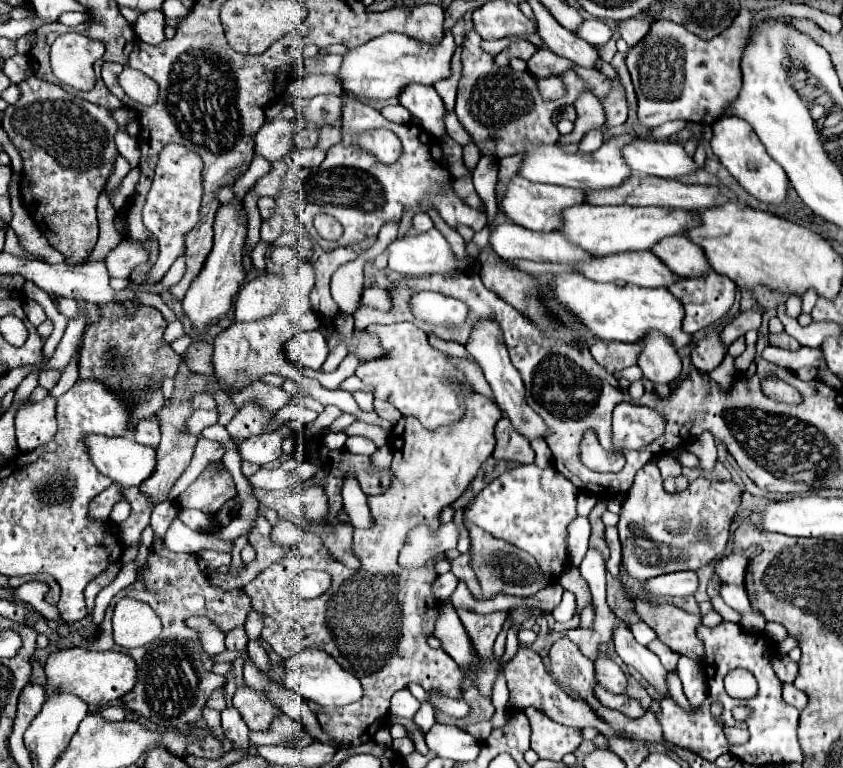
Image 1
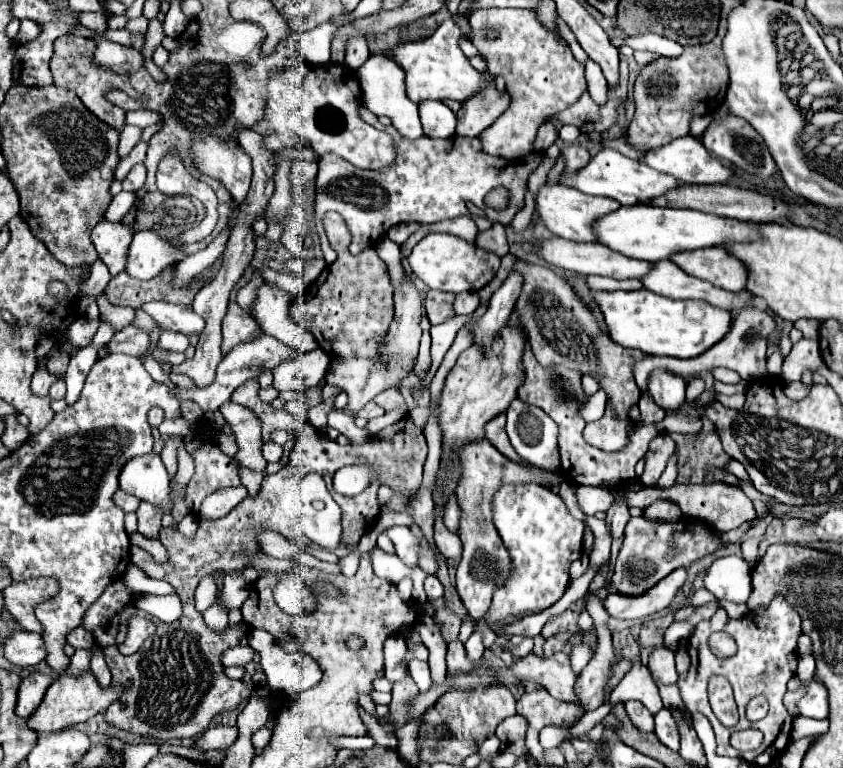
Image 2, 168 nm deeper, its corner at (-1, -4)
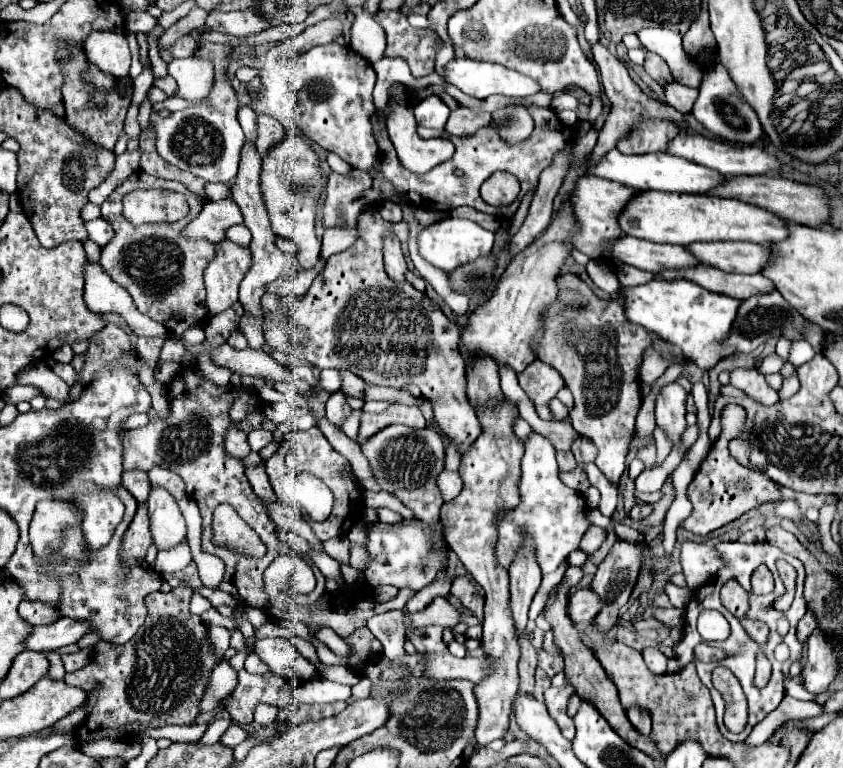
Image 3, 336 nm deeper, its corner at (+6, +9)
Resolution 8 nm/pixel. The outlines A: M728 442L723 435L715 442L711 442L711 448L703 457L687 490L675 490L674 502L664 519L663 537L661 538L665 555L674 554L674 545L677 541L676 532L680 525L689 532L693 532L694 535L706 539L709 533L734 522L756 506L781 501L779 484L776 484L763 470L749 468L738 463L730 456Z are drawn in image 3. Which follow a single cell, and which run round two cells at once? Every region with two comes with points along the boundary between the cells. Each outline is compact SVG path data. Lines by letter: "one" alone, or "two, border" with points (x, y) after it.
A: two, border (687, 490), (686, 495), (692, 504), (692, 508), (681, 524)

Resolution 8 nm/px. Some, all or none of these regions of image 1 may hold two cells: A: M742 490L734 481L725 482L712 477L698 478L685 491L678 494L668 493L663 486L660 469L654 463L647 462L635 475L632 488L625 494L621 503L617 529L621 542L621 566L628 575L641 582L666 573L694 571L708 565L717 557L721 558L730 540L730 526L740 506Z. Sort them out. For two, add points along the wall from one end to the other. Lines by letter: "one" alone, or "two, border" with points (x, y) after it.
A: one

